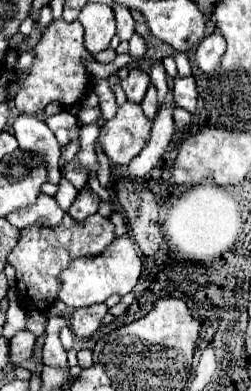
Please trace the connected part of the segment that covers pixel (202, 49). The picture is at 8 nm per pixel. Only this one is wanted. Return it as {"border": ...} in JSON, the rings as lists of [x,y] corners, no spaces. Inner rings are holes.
{"border":[[[220,32],[208,34],[196,48],[196,62],[202,72],[212,72],[220,66],[220,58],[224,54],[224,36]]]}

